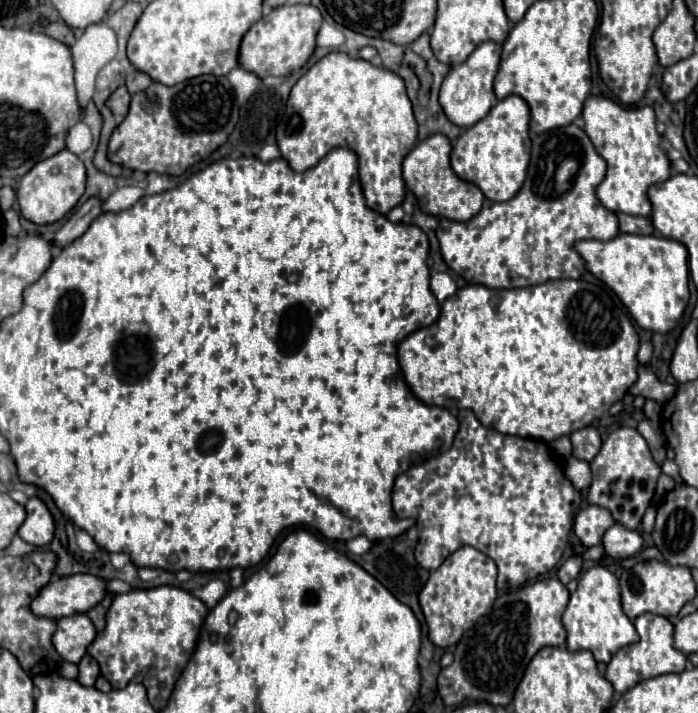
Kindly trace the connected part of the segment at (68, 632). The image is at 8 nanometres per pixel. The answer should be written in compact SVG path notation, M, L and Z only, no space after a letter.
M78 613L78 615L62 617L56 621L52 645L64 661L78 663L84 657L86 647L94 641L94 637L96 637L96 629L90 623L88 615Z

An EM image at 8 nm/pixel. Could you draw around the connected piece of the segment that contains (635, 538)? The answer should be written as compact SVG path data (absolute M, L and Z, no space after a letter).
M612 525L602 537L602 547L612 559L632 557L642 549L642 535L638 531L626 531L624 527Z

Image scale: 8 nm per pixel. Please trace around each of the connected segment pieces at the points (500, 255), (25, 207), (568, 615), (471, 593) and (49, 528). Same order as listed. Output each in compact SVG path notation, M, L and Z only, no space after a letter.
M566 125L542 135L532 135L532 157L528 175L522 189L504 203L484 201L482 211L466 221L456 223L442 219L436 231L440 241L440 253L446 265L464 277L470 285L484 285L490 289L518 289L532 287L554 279L580 279L586 273L584 261L574 251L574 243L580 239L608 241L618 233L618 219L612 211L604 209L596 199L596 187L606 175L606 161L594 151L588 135L576 127Z
M62 149L60 153L38 161L20 179L20 185L16 189L20 215L36 225L52 225L74 209L78 199L84 195L84 189L86 189L86 169L82 161L68 149Z
M596 565L582 573L576 591L570 595L570 603L562 615L564 629L568 633L570 651L590 651L596 661L608 663L610 657L630 643L638 641L638 633L632 621L624 615L620 605L620 585L614 573L606 567Z
M460 547L436 571L430 573L430 579L426 581L424 589L418 595L418 601L420 601L420 607L426 617L426 625L428 625L428 639L436 647L456 645L462 633L468 631L490 609L494 599L496 599L496 563L474 547Z
M30 497L26 503L26 521L20 525L18 535L36 547L46 547L54 537L54 519L46 505L38 497Z

